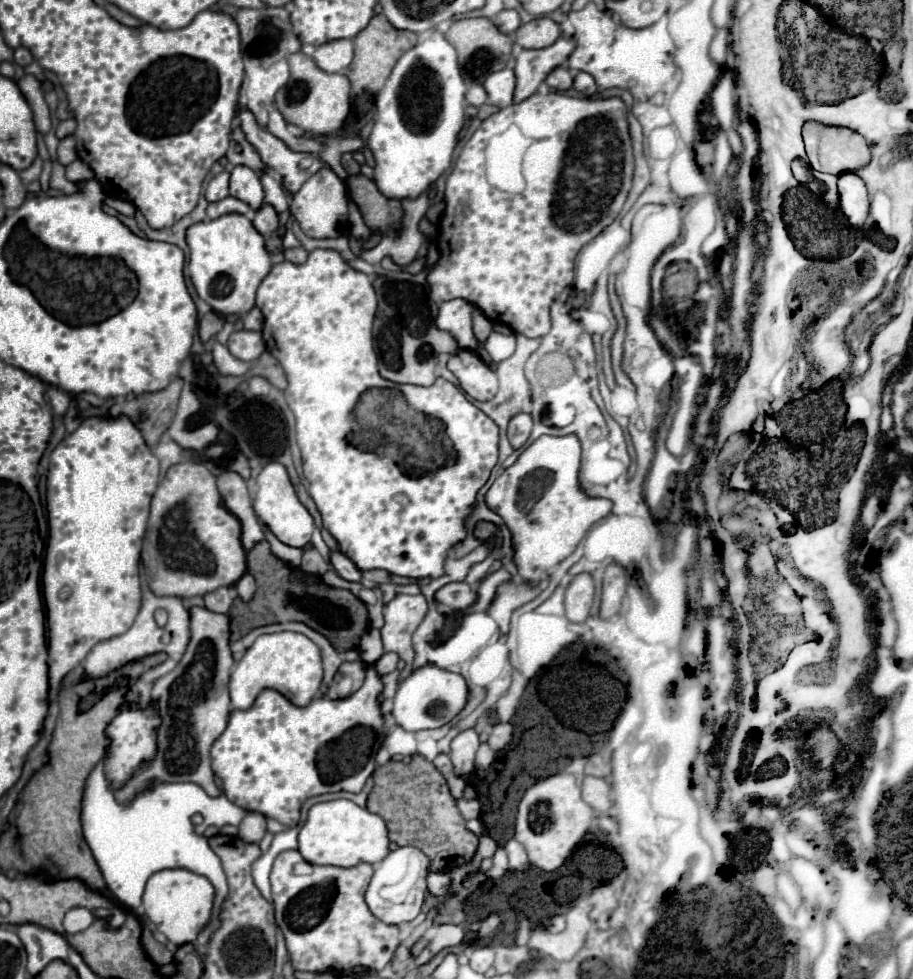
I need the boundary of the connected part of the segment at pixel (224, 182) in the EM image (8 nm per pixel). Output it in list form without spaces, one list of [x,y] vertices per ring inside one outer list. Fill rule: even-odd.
[[[230,170],[220,172],[214,176],[206,188],[206,200],[208,202],[218,202],[228,196],[228,186],[230,186]]]

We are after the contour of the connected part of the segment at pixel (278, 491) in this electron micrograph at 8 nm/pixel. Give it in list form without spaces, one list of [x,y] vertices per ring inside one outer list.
[[[270,462],[258,474],[256,484],[258,484],[258,492],[256,492],[256,500],[254,500],[254,510],[256,510],[258,518],[274,532],[274,536],[278,540],[282,540],[284,544],[296,546],[296,548],[302,548],[306,542],[310,542],[310,536],[314,532],[314,520],[308,514],[306,506],[298,500],[286,468],[280,462]]]

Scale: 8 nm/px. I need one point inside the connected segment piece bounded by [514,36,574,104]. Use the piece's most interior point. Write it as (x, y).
(532, 66)

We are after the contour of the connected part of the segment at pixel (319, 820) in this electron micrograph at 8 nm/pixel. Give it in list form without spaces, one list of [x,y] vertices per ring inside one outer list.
[[[330,800],[314,804],[308,812],[308,820],[298,836],[298,852],[310,864],[332,864],[342,868],[352,868],[360,862],[376,864],[386,858],[388,850],[388,830],[378,814],[356,806],[350,800]]]

